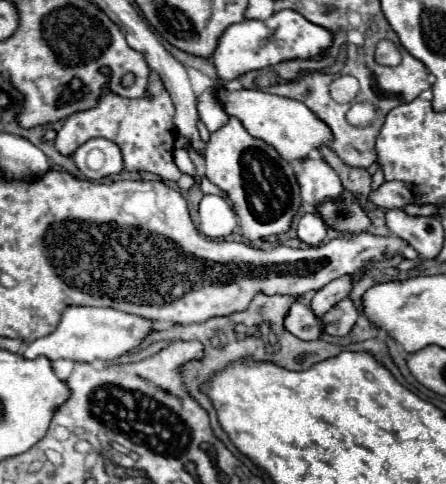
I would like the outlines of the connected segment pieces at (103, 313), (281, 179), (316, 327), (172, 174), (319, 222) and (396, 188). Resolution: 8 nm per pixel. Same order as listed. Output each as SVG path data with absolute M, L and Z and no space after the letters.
M72 305L62 313L60 325L56 327L54 333L36 339L32 343L28 343L24 357L26 359L36 359L40 355L48 357L50 361L56 359L70 359L70 361L86 361L92 363L96 359L116 359L124 353L128 353L130 349L134 349L136 345L140 345L140 341L150 333L150 321L136 317L136 315L128 315L122 311L116 311L112 307L86 307L86 305Z
M230 117L222 129L210 135L204 155L206 177L226 193L234 213L240 219L242 235L248 241L256 243L272 235L282 235L290 229L292 219L302 205L300 187L292 163L284 161L276 149L252 137L236 117Z
M302 303L292 305L292 309L286 317L286 329L304 341L320 339L324 333L322 321L314 315L314 311L308 305L302 305Z
M153 72L149 78L147 92L149 97L124 99L108 93L108 87L104 87L104 95L100 97L100 105L96 105L96 109L74 113L64 121L64 127L56 135L56 149L62 155L72 155L88 139L104 137L120 147L124 167L128 171L150 171L160 175L164 181L178 181L182 173L172 157L176 141L172 99L160 77Z
M306 213L298 221L298 239L304 241L306 245L318 245L328 233L328 225L318 213Z
M384 181L378 189L374 189L368 195L368 201L372 201L376 207L388 211L388 209L398 209L402 205L412 203L414 193L402 181Z

